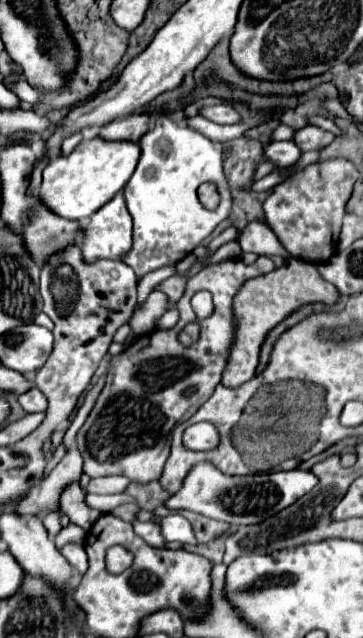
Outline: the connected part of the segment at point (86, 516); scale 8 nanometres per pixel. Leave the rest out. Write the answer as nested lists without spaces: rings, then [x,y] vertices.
[[[72,481],[64,487],[64,491],[60,495],[60,509],[62,509],[62,513],[66,513],[70,517],[72,523],[80,525],[84,531],[88,531],[94,525],[94,521],[102,515],[100,511],[86,507],[84,493],[82,493],[78,481]]]

